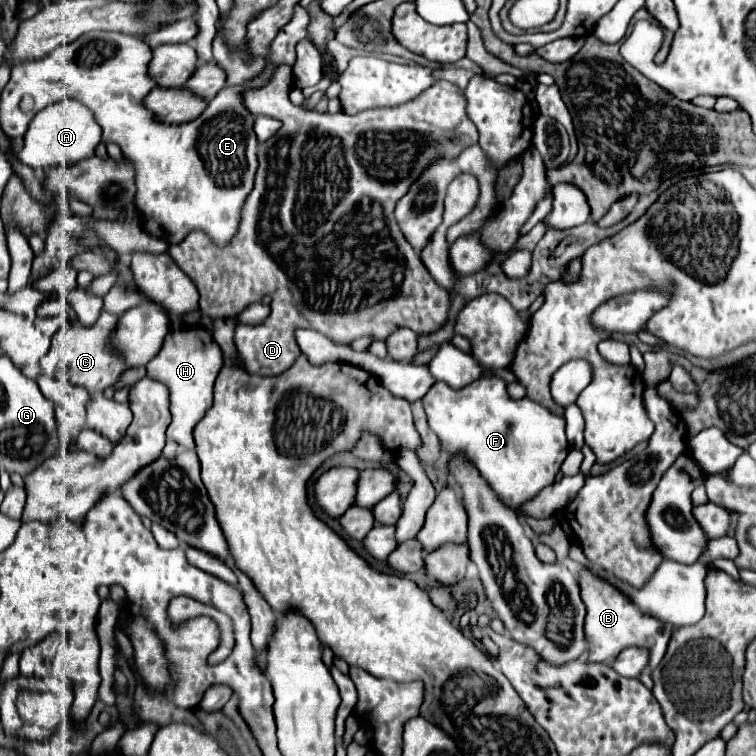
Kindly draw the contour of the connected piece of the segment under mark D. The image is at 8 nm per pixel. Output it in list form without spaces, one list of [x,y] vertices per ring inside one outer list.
[[[279,66],[265,86],[245,88],[241,94],[251,114],[277,118],[283,126],[269,142],[259,144],[255,188],[243,206],[243,220],[231,244],[219,248],[203,232],[193,232],[167,250],[177,266],[195,282],[201,296],[199,308],[211,318],[233,316],[233,312],[241,312],[247,304],[273,294],[281,286],[285,302],[271,302],[271,314],[263,324],[235,328],[235,346],[241,360],[249,374],[259,376],[277,376],[293,366],[299,358],[299,346],[293,340],[299,328],[317,330],[341,344],[361,336],[383,340],[397,326],[407,326],[417,334],[433,332],[445,322],[449,292],[429,276],[419,254],[401,234],[393,220],[393,206],[433,162],[441,158],[453,160],[465,148],[477,144],[477,128],[465,112],[465,94],[451,82],[439,80],[421,96],[401,106],[363,110],[353,116],[345,112],[319,114],[303,110],[289,100],[291,90],[293,70]]]

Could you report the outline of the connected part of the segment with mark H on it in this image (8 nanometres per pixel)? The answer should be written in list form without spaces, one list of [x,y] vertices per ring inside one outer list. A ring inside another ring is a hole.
[[[191,324],[181,330],[171,330],[165,336],[157,358],[147,364],[147,376],[153,380],[163,382],[169,388],[169,410],[171,410],[171,424],[167,428],[167,438],[177,442],[185,450],[193,450],[193,426],[203,418],[205,410],[213,404],[213,384],[219,376],[223,366],[223,354],[217,342],[211,338],[211,332],[203,326]]]

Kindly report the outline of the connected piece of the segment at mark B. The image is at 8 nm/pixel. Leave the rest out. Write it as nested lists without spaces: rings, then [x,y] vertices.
[[[585,570],[579,578],[581,598],[587,606],[585,618],[585,636],[589,642],[589,660],[593,663],[611,664],[611,658],[617,656],[627,646],[639,646],[649,650],[649,668],[657,668],[665,656],[673,626],[663,624],[651,616],[641,614],[617,588],[607,584],[603,578],[597,578],[593,572]]]

